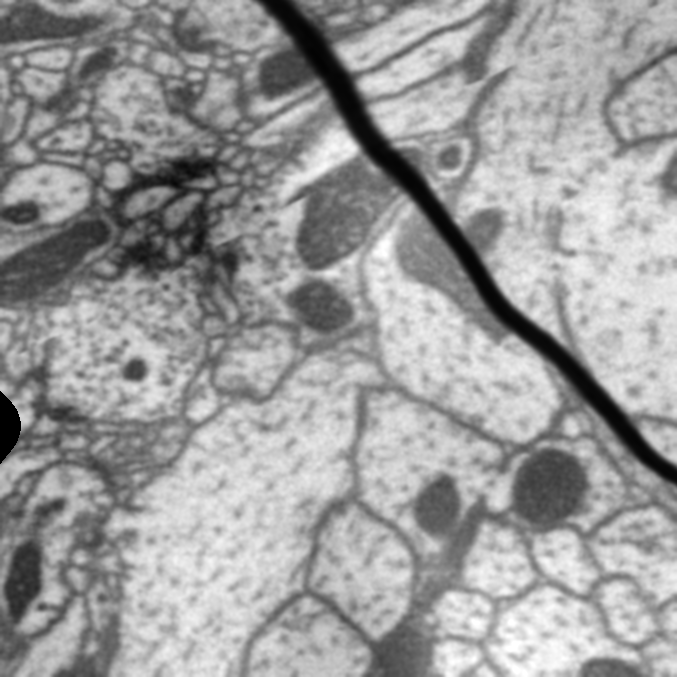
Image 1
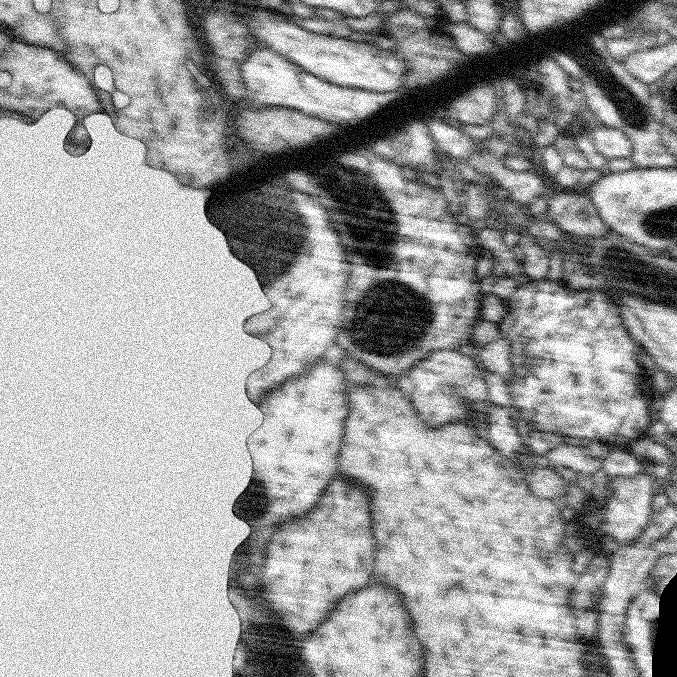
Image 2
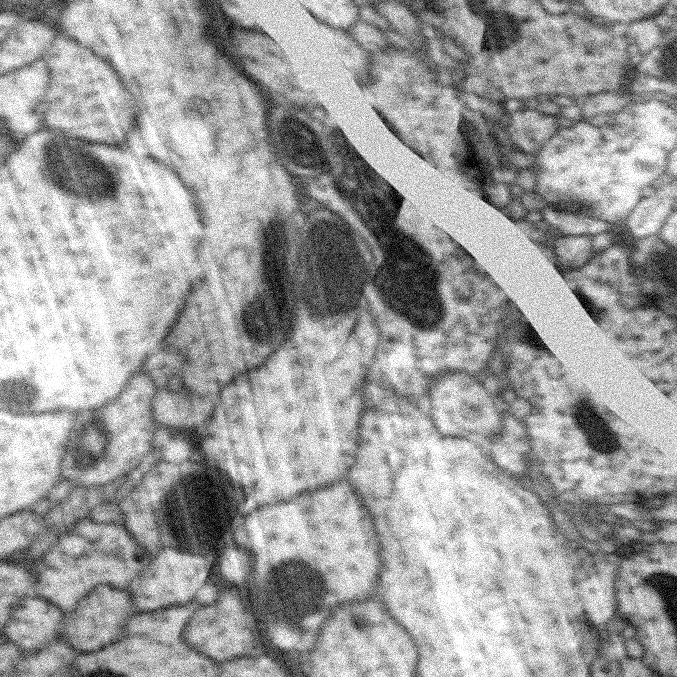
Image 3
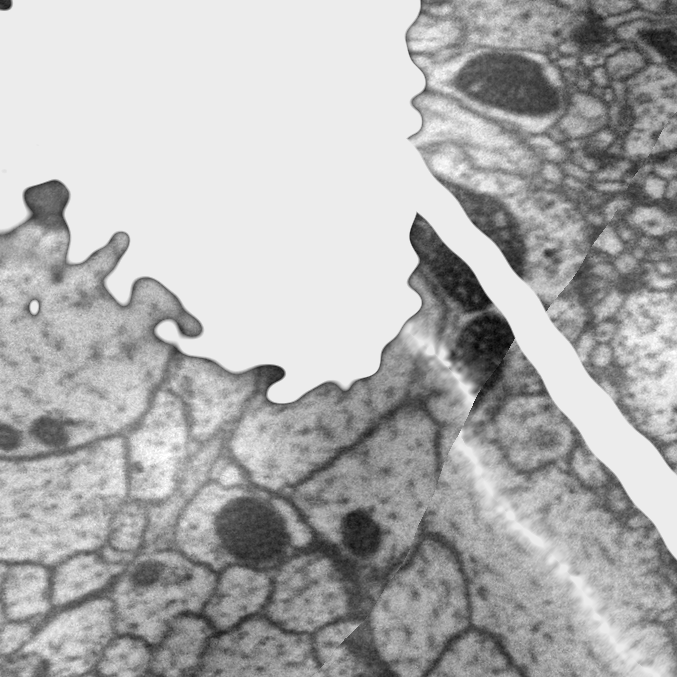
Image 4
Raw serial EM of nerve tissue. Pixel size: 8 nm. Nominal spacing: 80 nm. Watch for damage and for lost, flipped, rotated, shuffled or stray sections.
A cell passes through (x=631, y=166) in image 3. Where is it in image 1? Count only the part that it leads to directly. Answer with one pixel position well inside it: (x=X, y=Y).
(x=128, y=107)

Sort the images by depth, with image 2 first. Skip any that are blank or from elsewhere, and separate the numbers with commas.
2, 4, 1, 3

